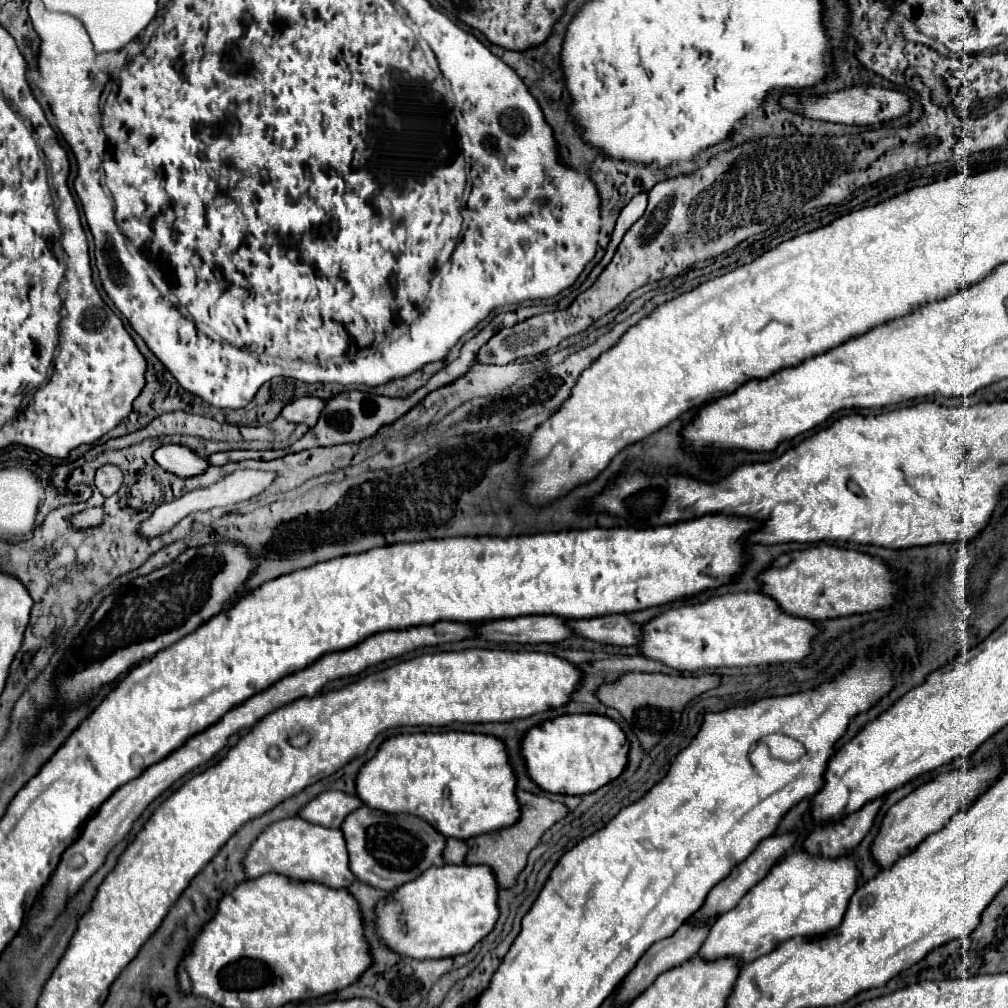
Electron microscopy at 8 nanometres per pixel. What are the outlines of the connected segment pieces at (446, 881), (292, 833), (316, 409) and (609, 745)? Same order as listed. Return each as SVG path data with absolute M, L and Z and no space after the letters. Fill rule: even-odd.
M487 865L431 867L411 883L399 885L375 905L375 933L391 951L413 959L441 959L467 953L491 933L499 917L497 891L495 875ZM401 913L405 913L409 935L399 927Z
M301 817L281 819L265 827L249 847L243 859L243 871L249 879L265 873L277 873L293 881L315 881L331 889L343 889L355 881L349 871L347 849L341 829L313 825Z
M303 397L295 399L287 407L283 407L281 417L285 417L291 423L307 423L309 427L315 427L319 421L321 411L325 409L325 401L319 397Z
M561 715L543 721L525 733L521 757L529 777L549 793L585 795L621 775L627 763L629 743L621 727L603 715Z

